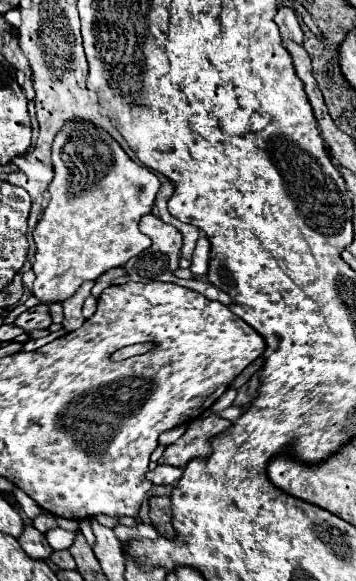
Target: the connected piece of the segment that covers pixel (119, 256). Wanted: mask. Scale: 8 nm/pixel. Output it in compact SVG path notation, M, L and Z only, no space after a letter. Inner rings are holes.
M69 120L55 134L51 162L55 168L55 178L49 184L51 202L43 210L43 216L33 230L37 246L33 262L33 272L37 276L33 294L43 304L63 302L71 298L85 280L97 280L109 268L123 266L129 258L147 250L151 246L151 240L139 232L139 220L143 214L151 212L155 194L159 190L159 178L149 168L133 162L117 144L117 140L111 134L103 132L103 128L95 128L95 124L87 124L83 120Z

